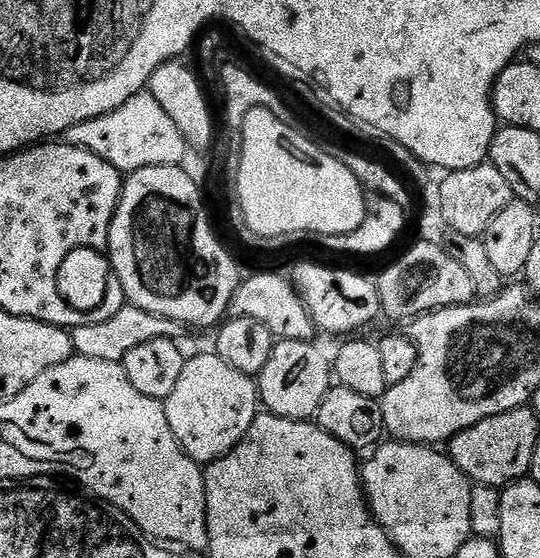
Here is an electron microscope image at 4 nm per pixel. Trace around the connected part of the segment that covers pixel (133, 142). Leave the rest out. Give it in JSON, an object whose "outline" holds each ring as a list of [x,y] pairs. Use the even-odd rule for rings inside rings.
{"outline":[[[149,92],[132,96],[132,100],[120,104],[120,108],[104,116],[84,120],[84,124],[68,128],[64,138],[69,145],[84,148],[100,156],[100,160],[108,160],[108,164],[123,172],[153,166],[182,166],[188,153],[180,128],[176,128],[175,122],[168,117],[168,112],[160,108],[156,96]]]}

